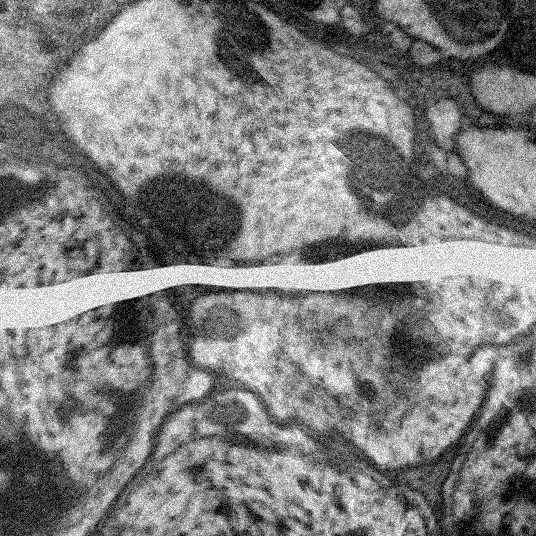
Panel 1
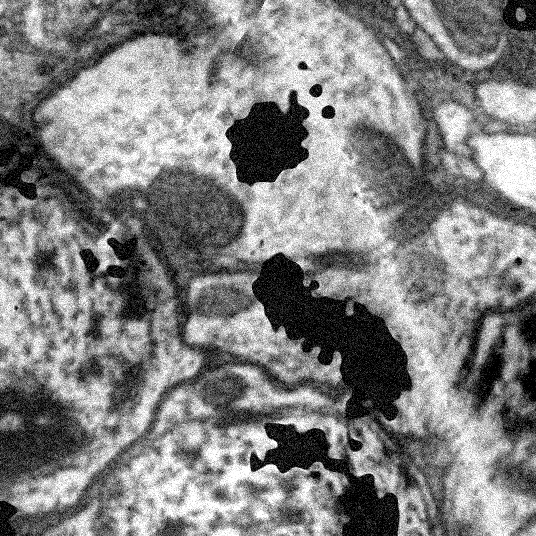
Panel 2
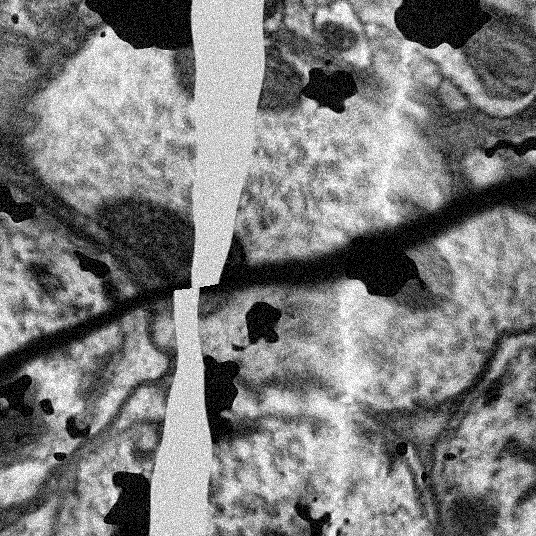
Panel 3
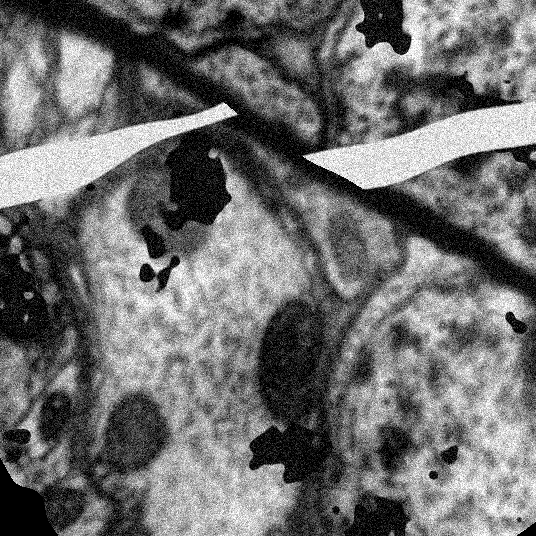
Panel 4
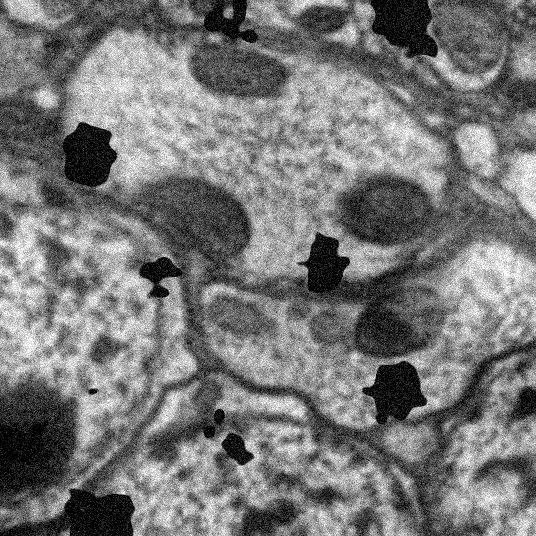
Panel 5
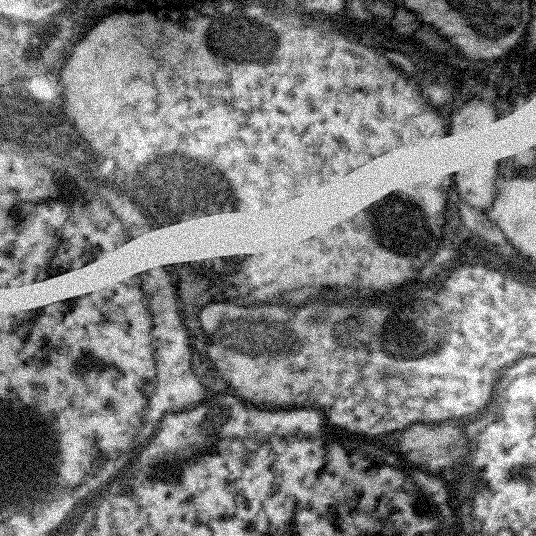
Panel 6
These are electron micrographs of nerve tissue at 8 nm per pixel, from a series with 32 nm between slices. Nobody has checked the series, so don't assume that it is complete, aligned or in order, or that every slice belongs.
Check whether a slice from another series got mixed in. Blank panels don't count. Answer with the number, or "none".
none

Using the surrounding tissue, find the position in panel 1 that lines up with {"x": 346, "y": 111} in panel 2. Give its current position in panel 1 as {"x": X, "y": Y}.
{"x": 343, "y": 122}

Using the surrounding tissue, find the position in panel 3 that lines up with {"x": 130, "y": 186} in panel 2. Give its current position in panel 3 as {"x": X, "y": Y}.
{"x": 111, "y": 196}

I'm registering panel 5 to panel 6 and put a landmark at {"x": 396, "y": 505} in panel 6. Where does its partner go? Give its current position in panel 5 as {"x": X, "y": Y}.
{"x": 379, "y": 498}

